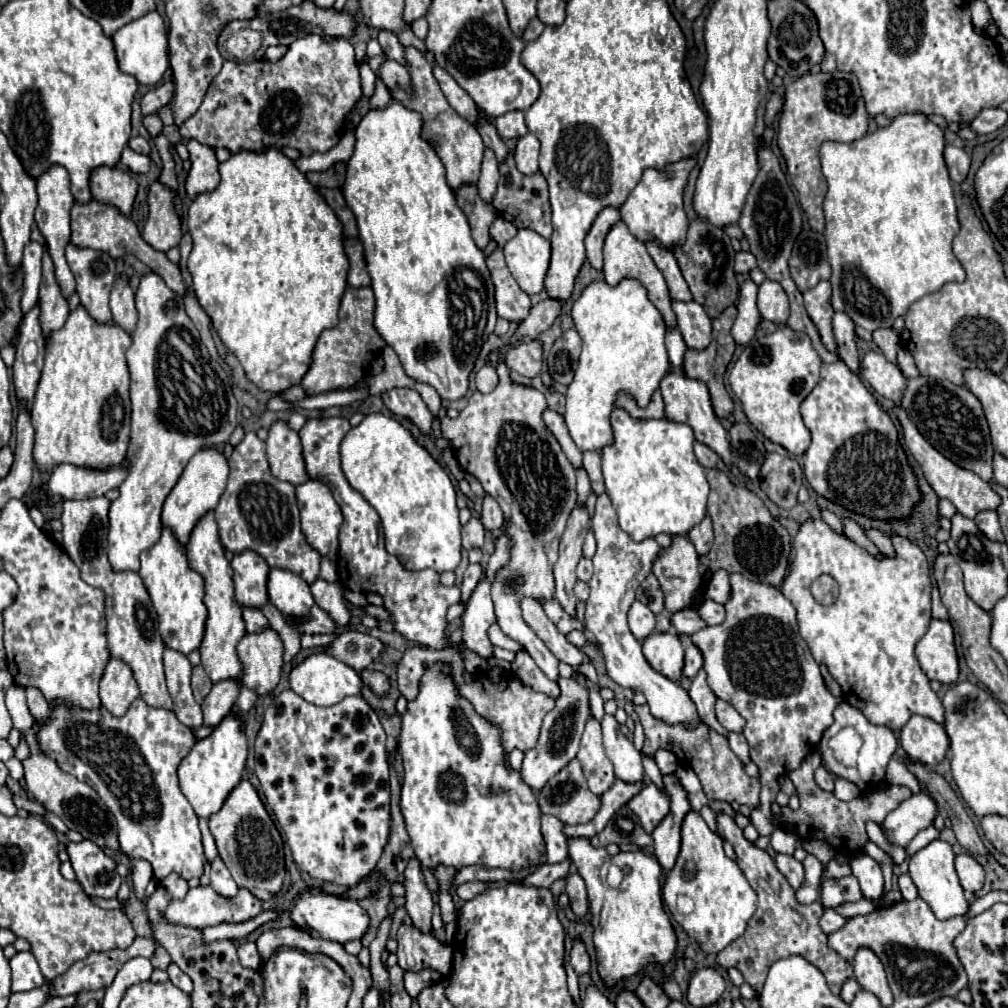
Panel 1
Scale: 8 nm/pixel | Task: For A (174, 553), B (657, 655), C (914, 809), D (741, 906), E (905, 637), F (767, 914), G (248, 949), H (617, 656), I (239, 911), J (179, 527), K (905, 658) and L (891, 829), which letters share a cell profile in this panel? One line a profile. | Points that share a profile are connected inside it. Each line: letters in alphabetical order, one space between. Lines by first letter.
A
B
C L
D
E K
F
G
H
I
J

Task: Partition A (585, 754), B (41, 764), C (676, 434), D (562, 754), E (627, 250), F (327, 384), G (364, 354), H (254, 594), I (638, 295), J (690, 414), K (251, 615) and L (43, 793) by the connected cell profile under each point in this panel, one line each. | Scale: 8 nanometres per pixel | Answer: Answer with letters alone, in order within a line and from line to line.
A
B L
C
D
E
F G
H
I
J
K

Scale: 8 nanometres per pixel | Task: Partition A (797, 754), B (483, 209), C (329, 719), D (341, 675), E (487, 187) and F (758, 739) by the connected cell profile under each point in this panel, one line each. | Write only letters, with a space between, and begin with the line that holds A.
A F
B
C
D
E

